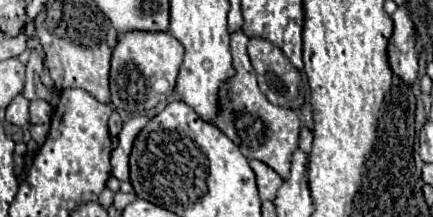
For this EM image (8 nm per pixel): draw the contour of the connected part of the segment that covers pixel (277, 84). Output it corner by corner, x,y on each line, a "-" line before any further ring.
250,38
248,56
250,56
250,62
256,70
258,86
272,104
278,104
278,106
284,106
284,108
300,108
304,104
304,96
302,96
302,90
300,90
302,76
290,64
290,60
284,56
284,52
278,46
274,46
272,42
268,42
264,38

